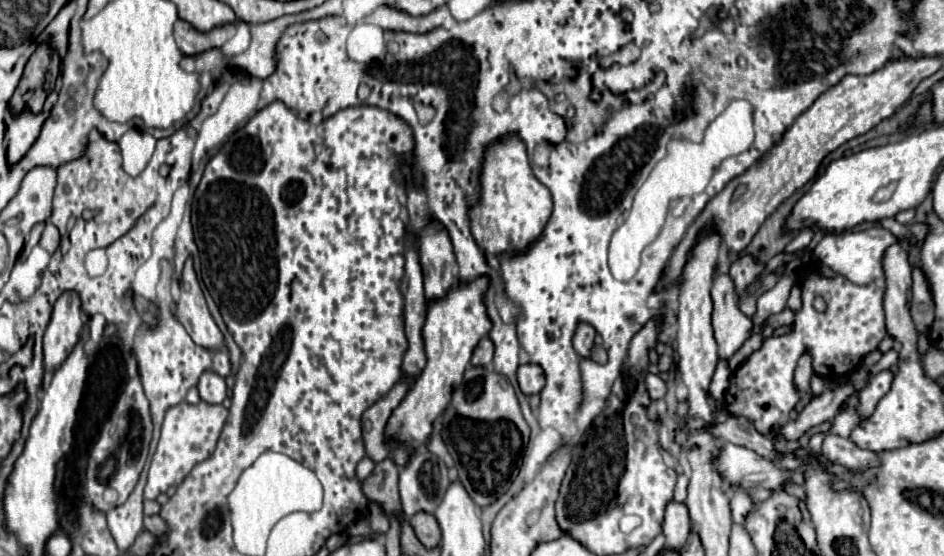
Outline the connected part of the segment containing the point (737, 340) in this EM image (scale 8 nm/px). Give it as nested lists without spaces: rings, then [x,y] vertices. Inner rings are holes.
[[[717,276],[711,288],[713,332],[719,360],[729,360],[751,336],[751,320],[737,308],[737,292],[729,276]]]

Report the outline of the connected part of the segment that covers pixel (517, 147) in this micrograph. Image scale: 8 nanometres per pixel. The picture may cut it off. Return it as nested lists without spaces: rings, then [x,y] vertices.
[[[509,136],[491,146],[481,170],[481,200],[469,214],[477,246],[491,256],[523,254],[529,244],[541,238],[551,214],[551,192],[533,176],[525,144],[517,136]]]

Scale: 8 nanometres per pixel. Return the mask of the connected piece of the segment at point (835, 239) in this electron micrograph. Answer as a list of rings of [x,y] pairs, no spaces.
[[[867,228],[867,230],[855,230],[855,232],[845,232],[845,234],[825,234],[821,242],[813,248],[813,254],[829,266],[833,272],[845,276],[853,284],[871,284],[871,282],[883,282],[885,272],[883,272],[883,256],[885,250],[899,242],[889,230],[885,228]]]

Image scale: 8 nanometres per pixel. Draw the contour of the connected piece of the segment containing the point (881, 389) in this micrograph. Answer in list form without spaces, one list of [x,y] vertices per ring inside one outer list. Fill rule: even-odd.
[[[885,370],[885,372],[879,372],[877,376],[873,376],[867,382],[867,386],[859,394],[859,408],[857,408],[859,412],[857,414],[859,414],[861,420],[865,420],[865,418],[869,418],[873,414],[877,402],[889,392],[891,380],[893,380],[893,374],[889,370]]]

